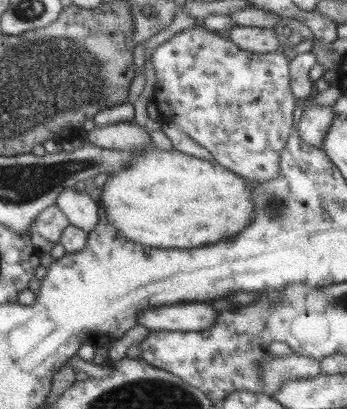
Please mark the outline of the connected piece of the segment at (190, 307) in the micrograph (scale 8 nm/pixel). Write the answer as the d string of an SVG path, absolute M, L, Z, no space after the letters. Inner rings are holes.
M185 301L144 308L136 316L136 324L149 330L198 331L213 326L217 315L209 302Z

